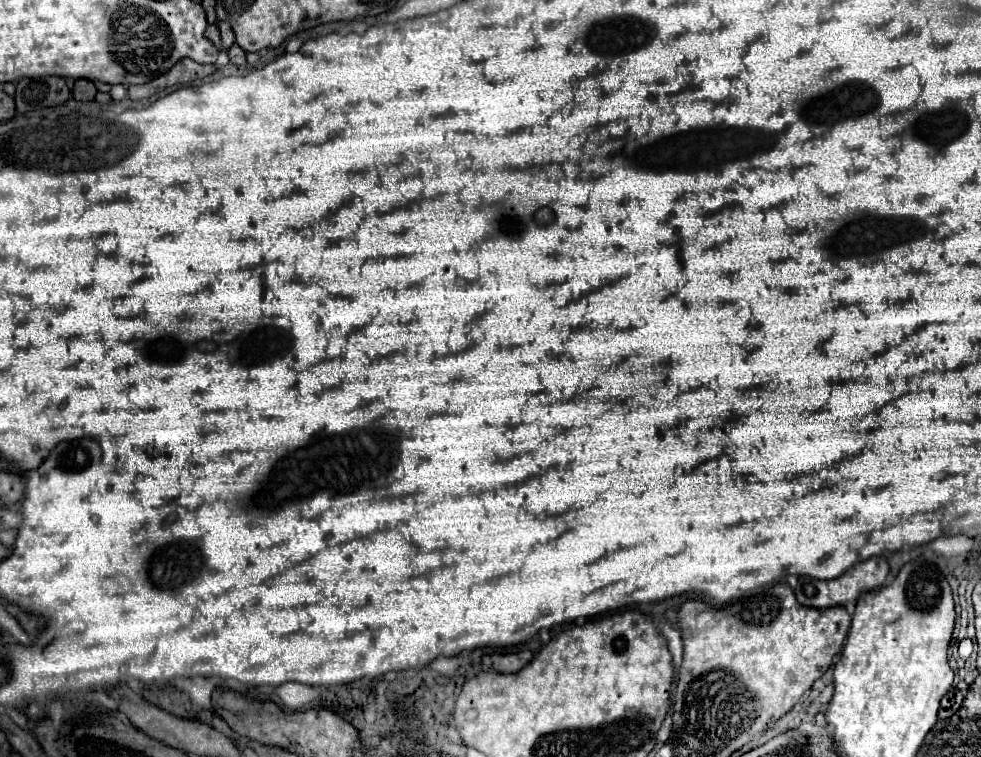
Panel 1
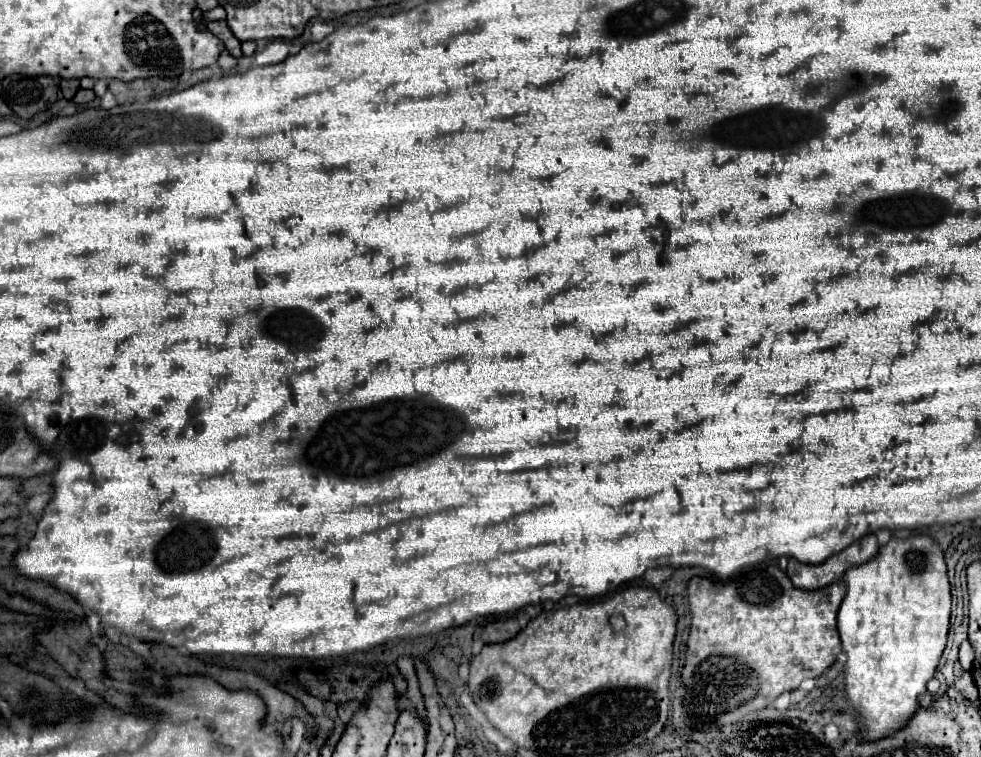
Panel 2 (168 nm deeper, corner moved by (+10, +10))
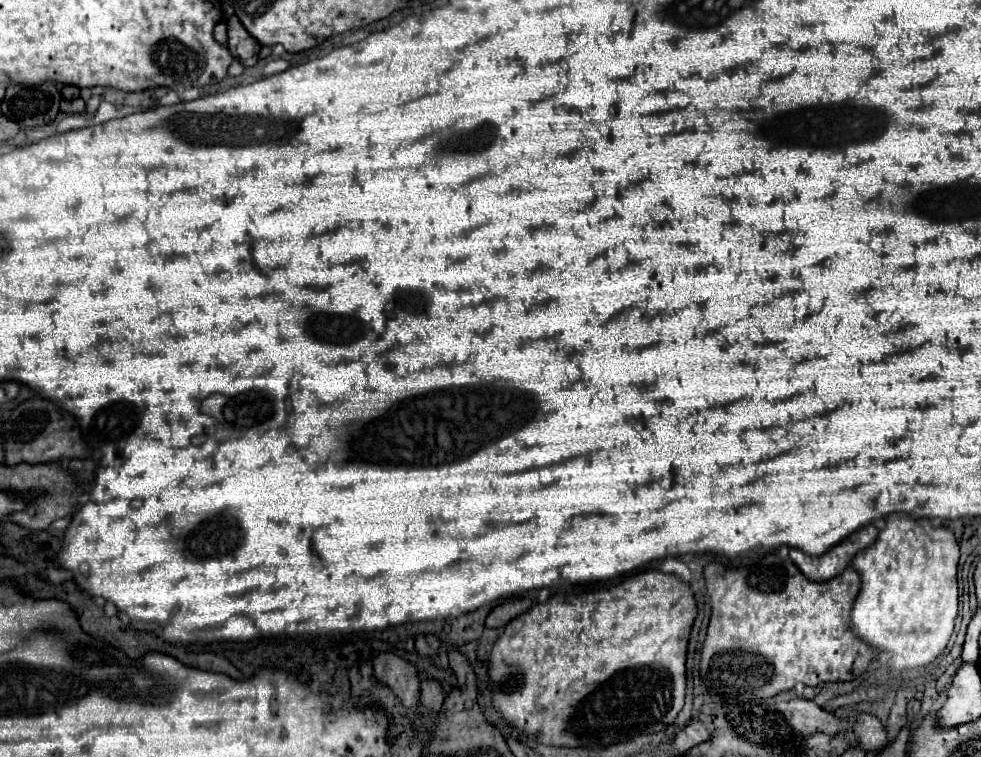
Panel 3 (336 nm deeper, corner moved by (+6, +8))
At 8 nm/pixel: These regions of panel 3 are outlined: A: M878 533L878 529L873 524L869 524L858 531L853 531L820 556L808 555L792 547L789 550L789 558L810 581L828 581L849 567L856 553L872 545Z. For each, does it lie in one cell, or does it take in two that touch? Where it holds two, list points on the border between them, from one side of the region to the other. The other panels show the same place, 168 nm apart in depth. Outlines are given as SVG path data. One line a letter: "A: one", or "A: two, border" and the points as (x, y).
A: one

